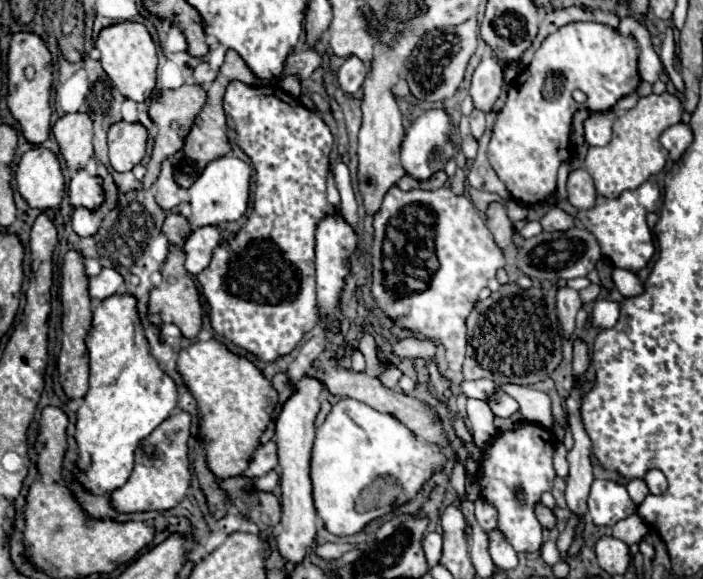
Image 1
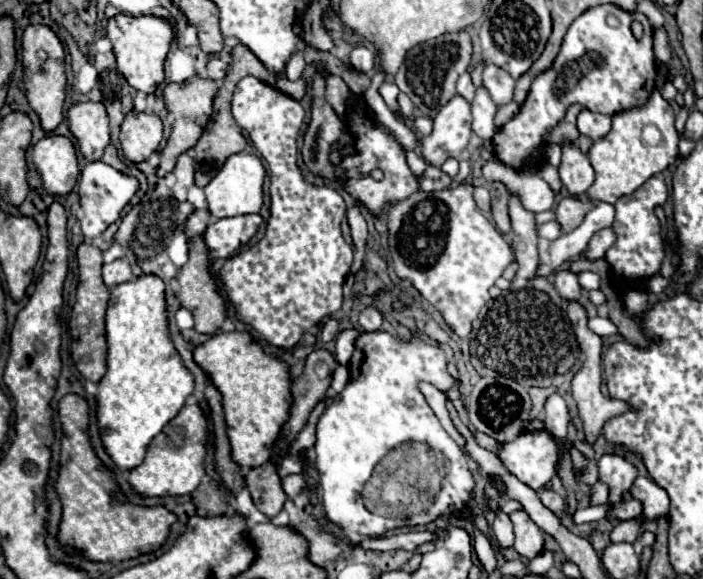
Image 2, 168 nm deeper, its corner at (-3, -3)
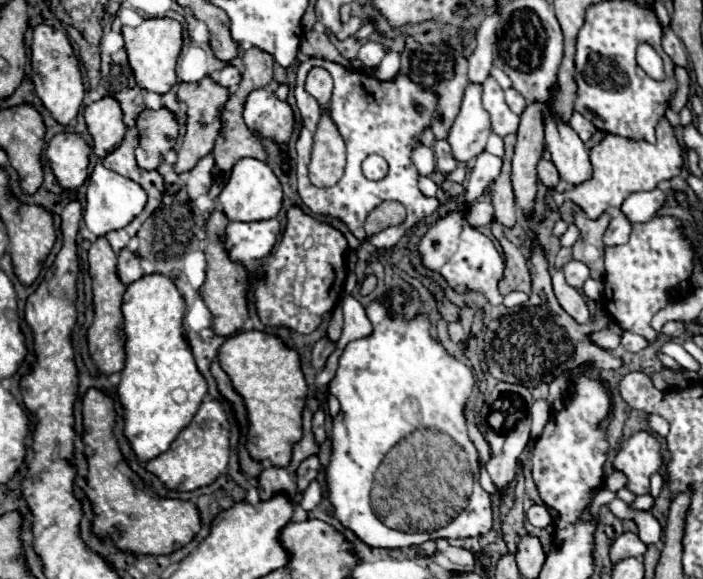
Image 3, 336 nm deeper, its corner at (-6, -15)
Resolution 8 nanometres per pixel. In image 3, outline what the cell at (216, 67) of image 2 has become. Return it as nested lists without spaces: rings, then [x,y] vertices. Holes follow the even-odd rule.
[[[228,64],[222,74],[220,74],[220,80],[218,80],[222,86],[226,86],[228,90],[236,90],[238,84],[240,84],[240,70],[234,68],[232,64]]]

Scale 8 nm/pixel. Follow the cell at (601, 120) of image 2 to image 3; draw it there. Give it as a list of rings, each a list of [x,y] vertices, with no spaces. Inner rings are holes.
[[[574,112],[572,114],[572,118],[570,118],[570,126],[578,132],[578,136],[586,142],[586,140],[590,140],[590,136],[596,132],[596,128],[592,126],[592,122],[588,122],[582,114],[578,114],[578,112]]]

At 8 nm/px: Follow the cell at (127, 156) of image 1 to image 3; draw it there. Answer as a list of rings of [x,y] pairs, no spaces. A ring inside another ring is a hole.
[[[168,108],[142,110],[136,126],[140,134],[140,144],[136,148],[138,166],[144,170],[156,170],[162,164],[166,152],[178,140],[178,120]]]

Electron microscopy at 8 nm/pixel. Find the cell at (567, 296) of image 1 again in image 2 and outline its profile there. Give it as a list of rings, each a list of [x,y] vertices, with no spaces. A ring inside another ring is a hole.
[[[569,270],[555,272],[555,284],[553,286],[565,302],[577,302],[581,298],[581,286],[577,282],[577,274],[573,274]]]

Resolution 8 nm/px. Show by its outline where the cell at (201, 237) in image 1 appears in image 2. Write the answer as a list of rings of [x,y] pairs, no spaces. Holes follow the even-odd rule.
[[[259,214],[221,218],[207,226],[205,246],[211,260],[229,258],[241,244],[247,244],[255,234],[263,218]]]

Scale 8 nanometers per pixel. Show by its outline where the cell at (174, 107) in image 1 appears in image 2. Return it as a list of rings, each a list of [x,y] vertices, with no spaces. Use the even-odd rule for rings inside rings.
[[[191,76],[189,80],[185,80],[183,84],[167,84],[163,90],[163,100],[165,100],[165,108],[175,116],[173,122],[173,130],[171,136],[165,144],[165,148],[161,150],[161,164],[157,168],[157,176],[163,178],[165,174],[169,174],[175,166],[175,160],[179,154],[191,150],[195,146],[195,142],[199,140],[205,124],[209,122],[209,116],[213,112],[213,98],[217,94],[217,86],[213,80],[205,80],[199,76]]]

